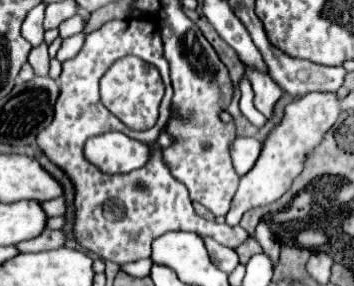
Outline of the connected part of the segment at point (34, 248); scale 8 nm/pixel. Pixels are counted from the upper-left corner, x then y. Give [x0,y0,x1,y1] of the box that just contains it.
[17,230,65,252]

